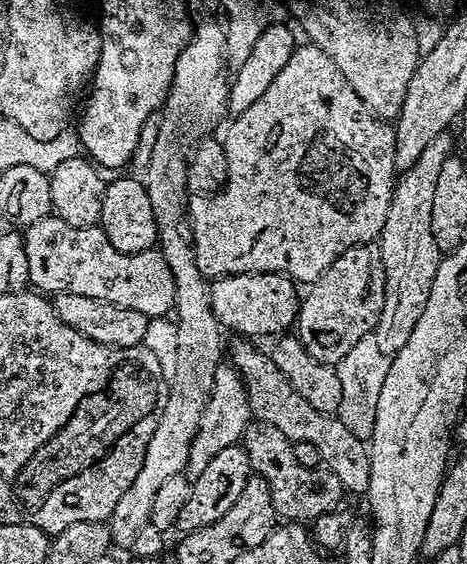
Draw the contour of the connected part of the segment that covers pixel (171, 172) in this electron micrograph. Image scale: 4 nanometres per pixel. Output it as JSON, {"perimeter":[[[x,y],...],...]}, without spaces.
{"perimeter":[[[206,30],[203,34],[195,33],[191,37],[189,45],[186,46],[186,50],[182,54],[182,59],[178,61],[174,80],[166,97],[166,105],[160,111],[156,144],[152,144],[152,156],[144,168],[148,200],[152,200],[152,212],[156,216],[156,224],[158,225],[157,245],[174,274],[174,302],[180,348],[176,348],[176,360],[172,364],[172,373],[168,378],[166,403],[162,409],[160,420],[156,424],[156,432],[152,434],[152,440],[148,442],[148,452],[144,452],[144,464],[140,464],[140,473],[132,482],[132,488],[128,488],[128,492],[124,492],[124,496],[120,496],[119,503],[116,504],[116,508],[112,508],[108,519],[110,540],[115,547],[133,547],[140,528],[147,526],[150,521],[152,500],[156,500],[156,491],[163,486],[164,480],[186,470],[186,461],[190,455],[192,442],[198,434],[202,413],[205,406],[209,404],[213,382],[218,370],[223,365],[222,334],[224,335],[224,327],[210,306],[208,284],[198,270],[198,263],[194,257],[194,247],[188,229],[188,187],[186,185],[186,167],[192,157],[192,151],[207,137],[205,134],[222,117],[227,117],[228,114],[230,82],[228,81],[228,74],[226,78],[225,72],[222,71],[222,58],[224,59],[224,38],[219,31],[217,34],[214,30]]]}

